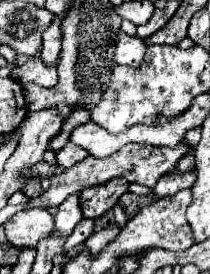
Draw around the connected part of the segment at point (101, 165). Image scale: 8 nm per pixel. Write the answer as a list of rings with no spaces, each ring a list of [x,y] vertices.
[[[180,143],[178,147],[164,147],[164,149],[158,149],[158,147],[138,147],[138,145],[126,145],[122,147],[120,151],[116,151],[114,155],[110,157],[86,157],[84,161],[76,163],[74,167],[68,167],[64,169],[60,175],[54,175],[50,177],[50,189],[42,191],[38,197],[30,199],[28,201],[28,209],[34,209],[34,207],[40,207],[40,209],[48,209],[48,207],[58,207],[66,195],[72,195],[72,193],[80,193],[82,189],[86,187],[94,187],[94,185],[102,185],[114,177],[124,177],[128,183],[140,183],[140,185],[148,185],[148,187],[154,187],[154,183],[166,175],[166,171],[170,171],[170,167],[174,167],[174,163],[190,153],[192,149],[186,145],[186,143]]]

